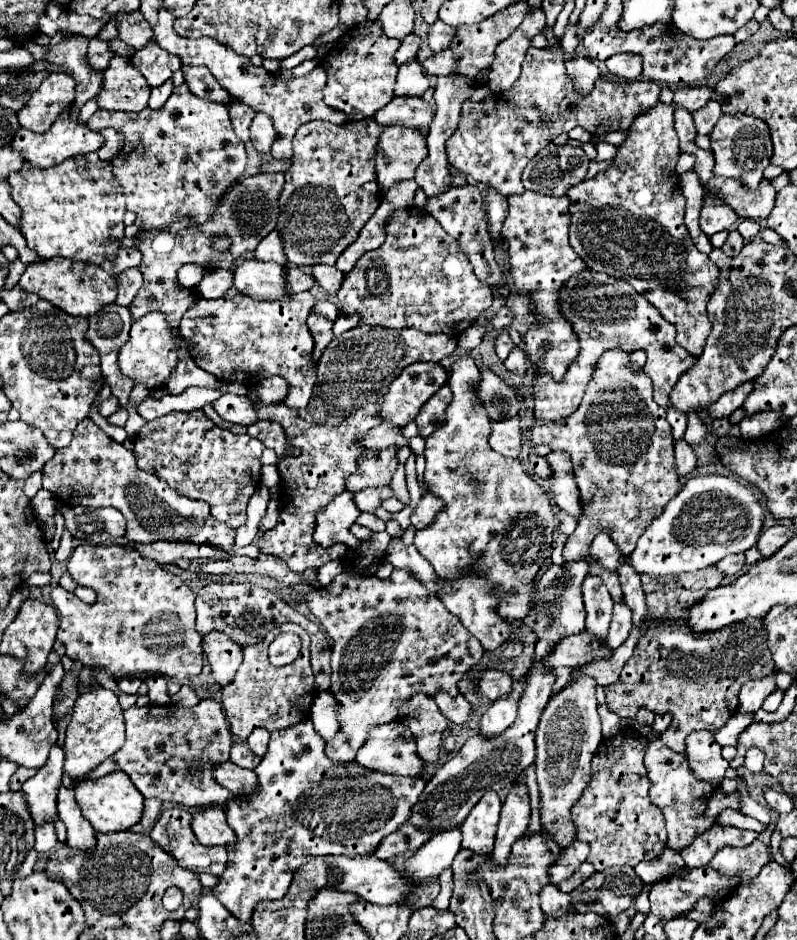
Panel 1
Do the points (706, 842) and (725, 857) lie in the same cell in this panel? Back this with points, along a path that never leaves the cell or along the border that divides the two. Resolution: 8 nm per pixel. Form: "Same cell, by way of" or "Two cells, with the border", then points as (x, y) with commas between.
Two cells, with the border (708, 865), (713, 855), (721, 847), (727, 845), (744, 847), (758, 839)

